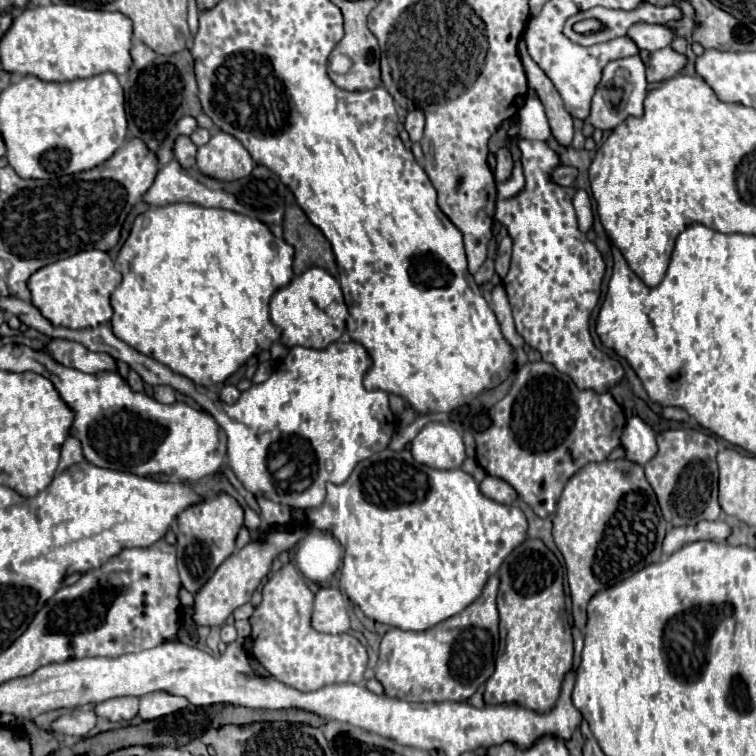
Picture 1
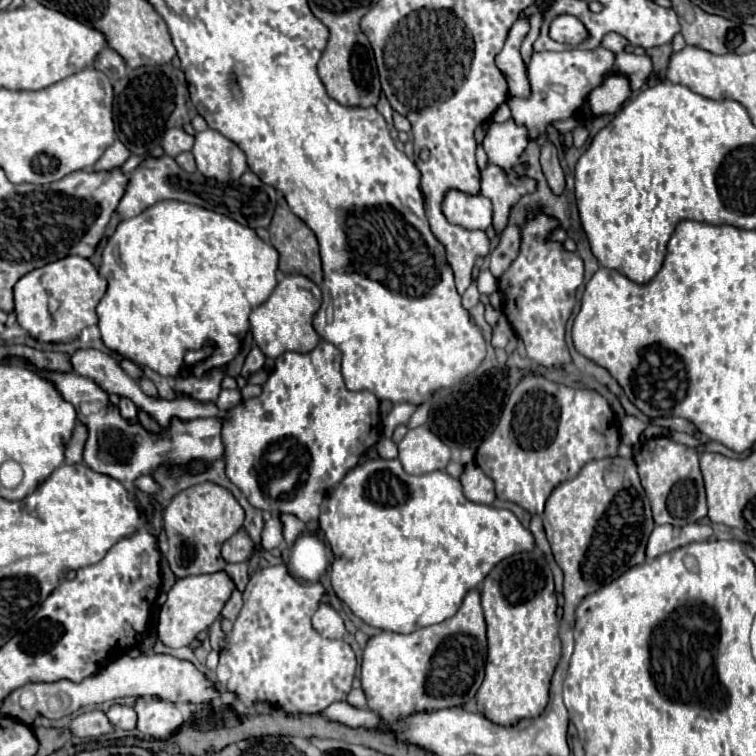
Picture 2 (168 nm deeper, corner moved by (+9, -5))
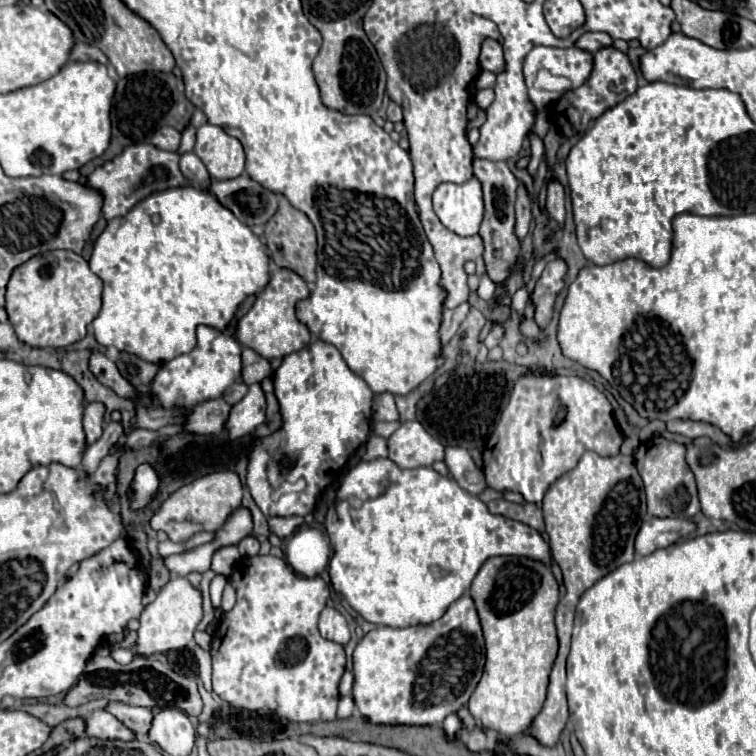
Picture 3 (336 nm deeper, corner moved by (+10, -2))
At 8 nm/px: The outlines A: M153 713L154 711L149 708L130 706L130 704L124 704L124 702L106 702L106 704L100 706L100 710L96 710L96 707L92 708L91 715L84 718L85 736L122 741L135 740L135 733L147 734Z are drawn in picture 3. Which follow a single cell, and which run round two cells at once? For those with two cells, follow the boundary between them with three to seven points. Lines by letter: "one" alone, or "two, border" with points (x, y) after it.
A: two, border (104, 705), (108, 711), (134, 733)

